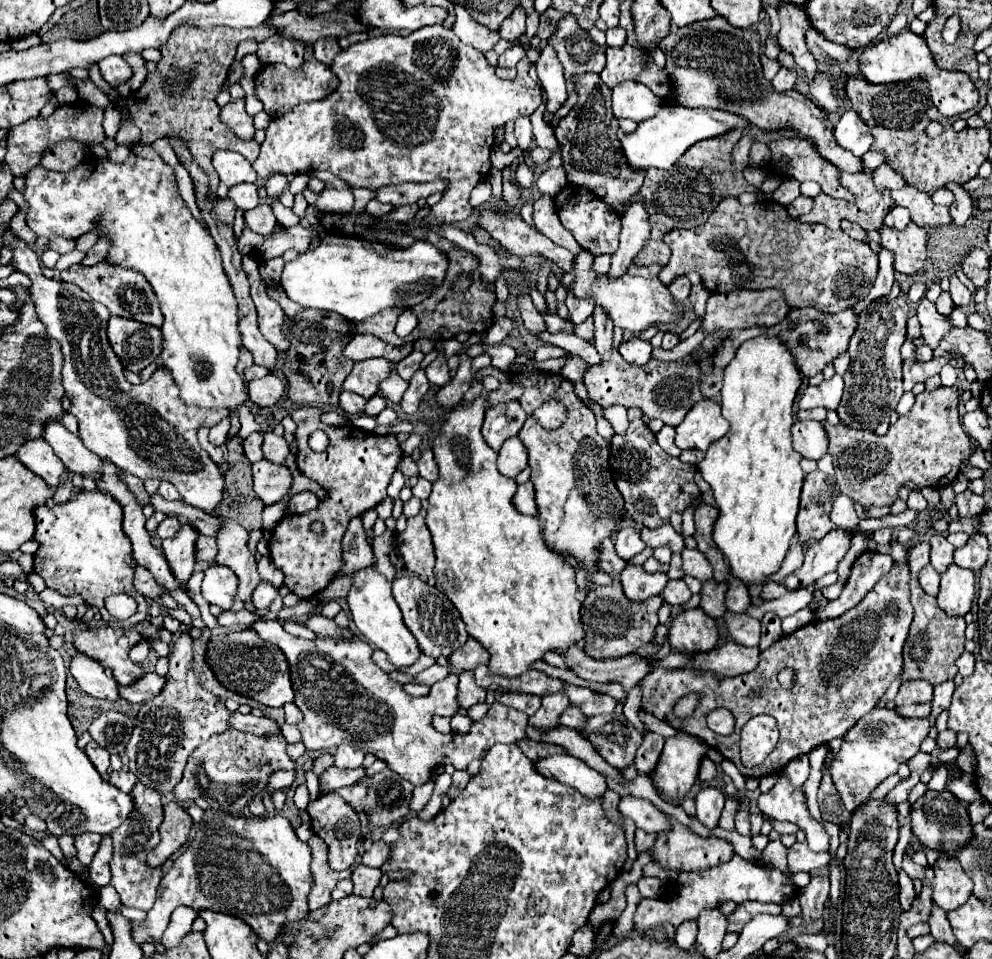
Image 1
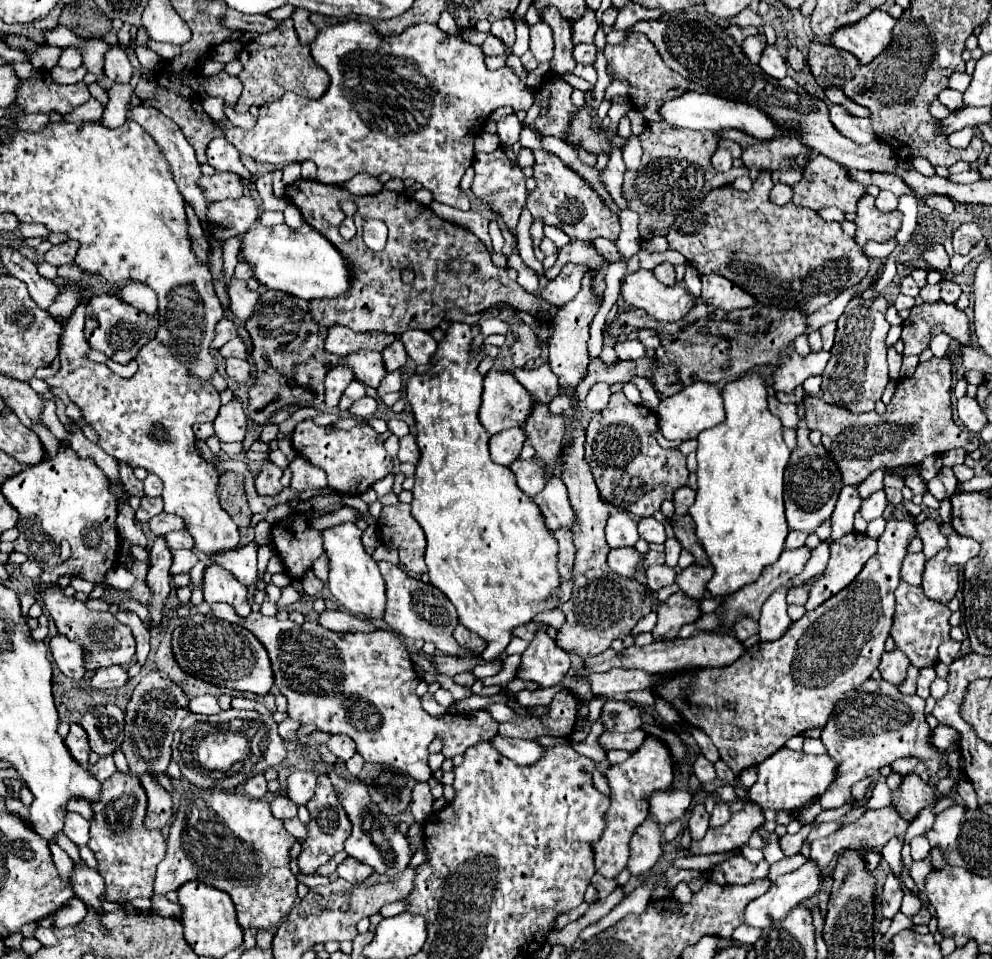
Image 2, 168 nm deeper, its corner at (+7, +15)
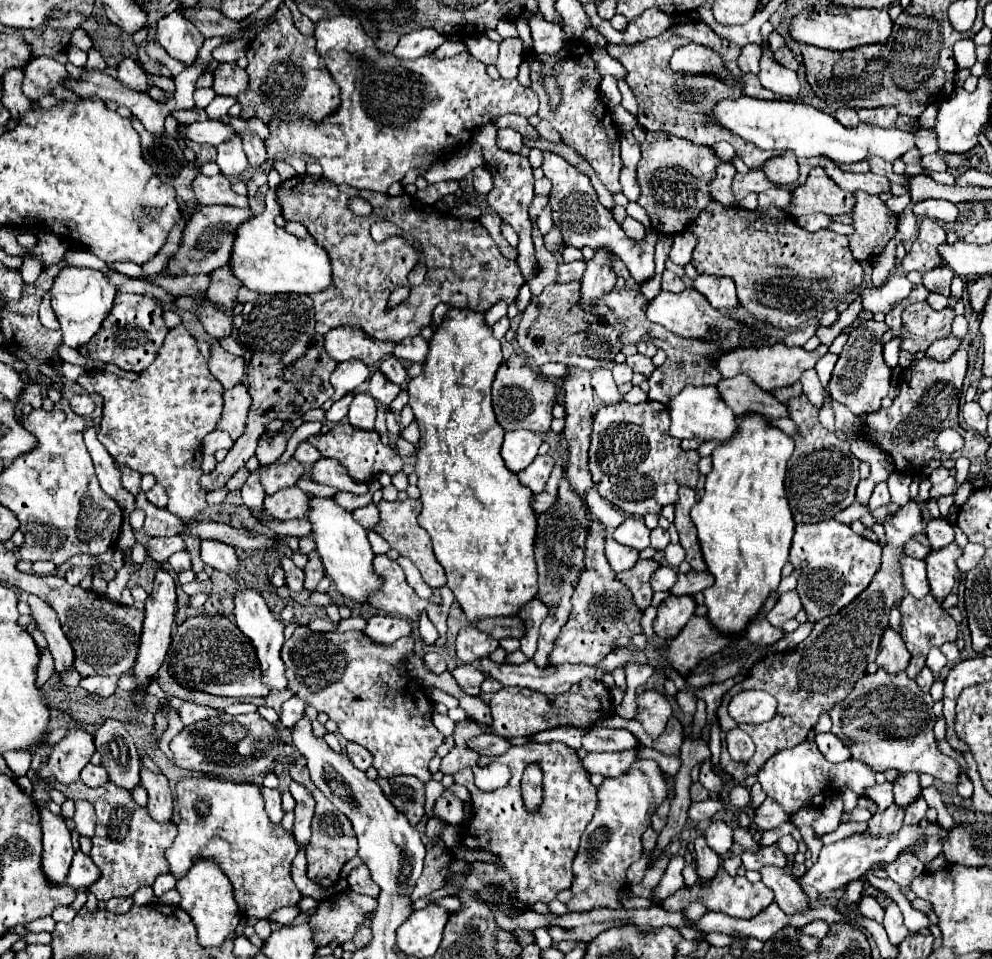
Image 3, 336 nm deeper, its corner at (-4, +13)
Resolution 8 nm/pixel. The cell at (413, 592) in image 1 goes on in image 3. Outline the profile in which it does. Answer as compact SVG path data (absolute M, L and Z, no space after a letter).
M374 556L374 574L382 578L382 586L368 598L368 604L384 614L394 614L408 620L418 620L430 600L418 598L408 586L402 568L388 556Z

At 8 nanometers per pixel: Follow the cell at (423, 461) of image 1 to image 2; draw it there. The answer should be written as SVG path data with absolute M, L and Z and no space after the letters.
M413 434L403 436L403 438L399 440L399 444L401 444L401 448L399 448L397 458L399 458L401 462L411 462L411 464L417 464L417 462L419 462L421 452L419 452L419 448L417 448L417 440L415 440L415 436L413 436Z

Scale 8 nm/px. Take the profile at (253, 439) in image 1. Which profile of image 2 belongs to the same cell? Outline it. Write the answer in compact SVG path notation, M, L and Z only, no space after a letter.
M237 402L223 406L213 422L221 442L243 442L247 436L247 416Z

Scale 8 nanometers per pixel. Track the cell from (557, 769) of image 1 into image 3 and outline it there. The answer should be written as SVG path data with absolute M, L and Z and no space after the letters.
M486 732L486 734L480 734L472 740L468 740L468 748L474 750L476 754L480 754L480 756L492 758L492 756L504 754L504 750L508 750L510 744L508 744L506 738L500 738L500 736L494 736L494 734Z

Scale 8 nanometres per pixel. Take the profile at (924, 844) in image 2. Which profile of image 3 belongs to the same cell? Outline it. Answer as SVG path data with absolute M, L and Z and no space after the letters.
M936 822L928 824L928 828L902 826L896 834L888 834L888 836L880 836L880 838L870 836L868 832L856 832L856 834L850 834L830 846L824 846L820 850L818 862L800 878L800 884L810 884L818 892L832 892L832 890L844 888L852 880L860 878L870 866L880 864L880 862L882 864L894 862L904 852L910 852L922 864L928 864L942 852L942 840L946 840L946 836L948 836L948 832Z

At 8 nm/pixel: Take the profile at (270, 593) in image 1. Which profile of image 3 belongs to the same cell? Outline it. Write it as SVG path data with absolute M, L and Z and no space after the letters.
M202 540L200 558L204 564L212 566L214 570L220 570L226 574L238 572L238 558L230 544L224 544L218 540Z

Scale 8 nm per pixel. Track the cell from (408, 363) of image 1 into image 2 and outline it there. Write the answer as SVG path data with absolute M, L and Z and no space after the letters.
M393 342L389 348L385 348L383 352L383 362L385 362L385 368L391 372L391 370L397 370L401 366L405 366L407 362L407 352L405 352L405 346L403 342Z

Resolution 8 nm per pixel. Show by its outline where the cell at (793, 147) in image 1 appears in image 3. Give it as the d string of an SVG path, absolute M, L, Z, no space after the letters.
M676 22L672 24L666 32L662 32L656 38L648 38L636 44L608 44L606 52L618 60L626 70L628 70L628 86L632 88L636 100L638 100L638 124L648 130L648 132L666 132L672 136L680 136L680 138L688 138L694 144L704 144L704 146L712 146L720 140L726 140L734 146L736 156L750 168L750 170L758 170L764 166L764 162L768 158L772 158L772 152L764 152L758 146L754 146L752 142L742 140L740 136L732 134L730 130L726 130L724 126L720 126L714 120L706 120L706 116L712 114L714 106L720 100L726 98L740 98L744 96L742 86L730 86L726 84L722 78L712 76L712 74L676 74L670 70L670 56L672 52L680 46L680 44L688 44L688 42L704 42L706 48L710 48L712 52L722 54L722 58L726 60L726 68L734 74L734 78L740 78L740 68L736 64L738 56L740 56L740 48L732 42L728 42L726 38L720 38L706 22Z

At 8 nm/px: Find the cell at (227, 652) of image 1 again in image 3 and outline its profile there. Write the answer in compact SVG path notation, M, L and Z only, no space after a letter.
M196 616L176 626L166 664L172 678L184 688L232 698L266 698L270 692L260 682L260 668L256 666L256 652L252 650L252 644L238 626L224 616Z

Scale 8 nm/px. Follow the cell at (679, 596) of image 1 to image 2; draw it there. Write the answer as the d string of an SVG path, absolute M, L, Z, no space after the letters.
M667 564L663 566L649 566L647 568L647 586L651 592L661 590L663 586L673 584L677 578L677 572L673 568L669 568Z

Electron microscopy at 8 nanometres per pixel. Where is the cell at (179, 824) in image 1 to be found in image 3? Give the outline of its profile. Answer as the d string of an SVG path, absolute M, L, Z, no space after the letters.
M140 768L142 786L148 792L148 812L156 822L168 822L174 810L174 798L168 786L168 780L162 772L152 772L148 768Z

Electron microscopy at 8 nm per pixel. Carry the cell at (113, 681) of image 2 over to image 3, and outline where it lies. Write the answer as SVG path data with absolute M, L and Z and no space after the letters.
M92 676L92 678L82 678L80 686L88 692L94 692L98 696L110 696L116 690L118 678L102 678L102 676Z

